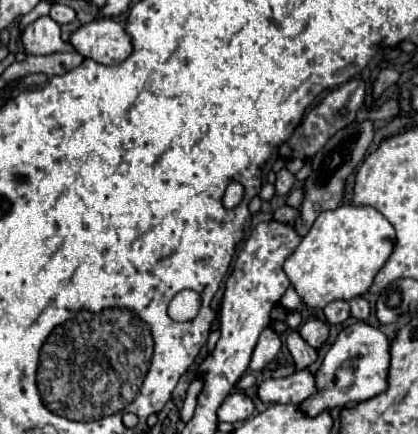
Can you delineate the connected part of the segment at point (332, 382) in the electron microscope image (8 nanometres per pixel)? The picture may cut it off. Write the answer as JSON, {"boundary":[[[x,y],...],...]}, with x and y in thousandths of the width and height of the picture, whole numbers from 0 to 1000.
{"boundary":[[[844,742],[825,751],[787,811],[778,816],[763,853],[754,857],[754,894],[758,903],[730,917],[715,931],[715,945],[734,959],[763,959],[773,945],[792,945],[806,935],[849,931],[864,922],[883,922],[926,894],[926,848],[931,848],[931,783],[907,760],[883,751],[878,742]]]}

